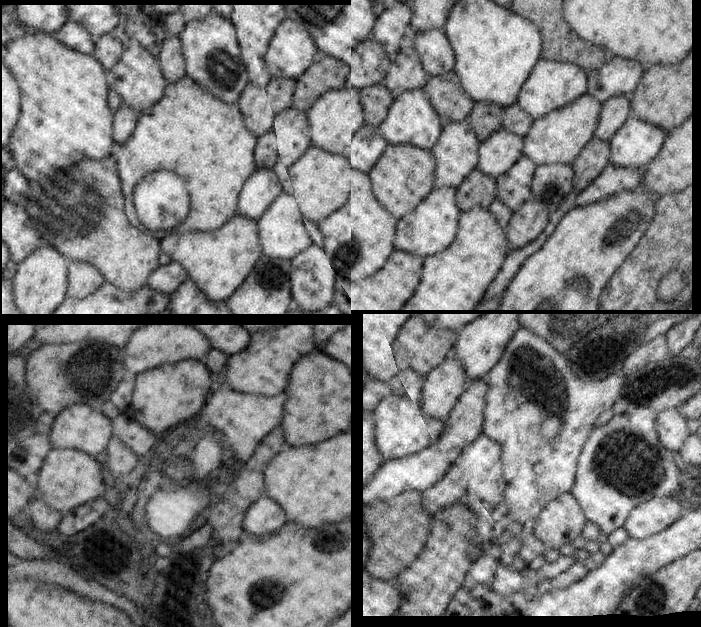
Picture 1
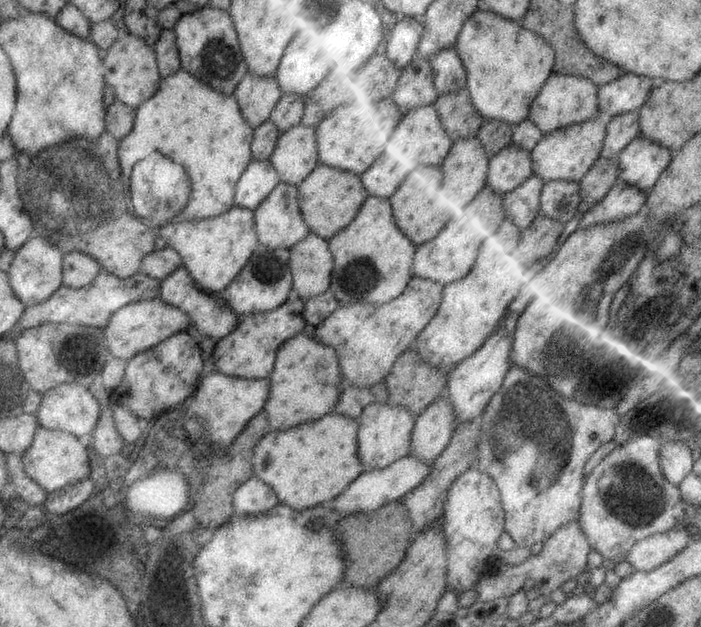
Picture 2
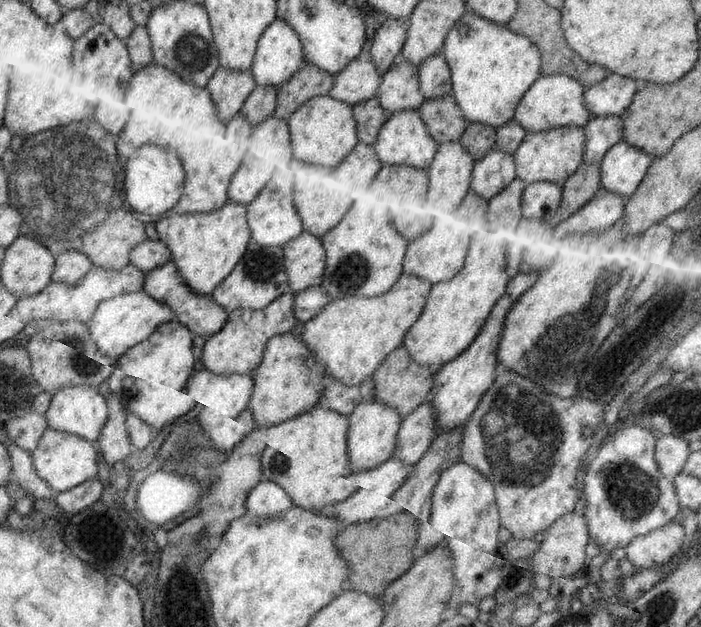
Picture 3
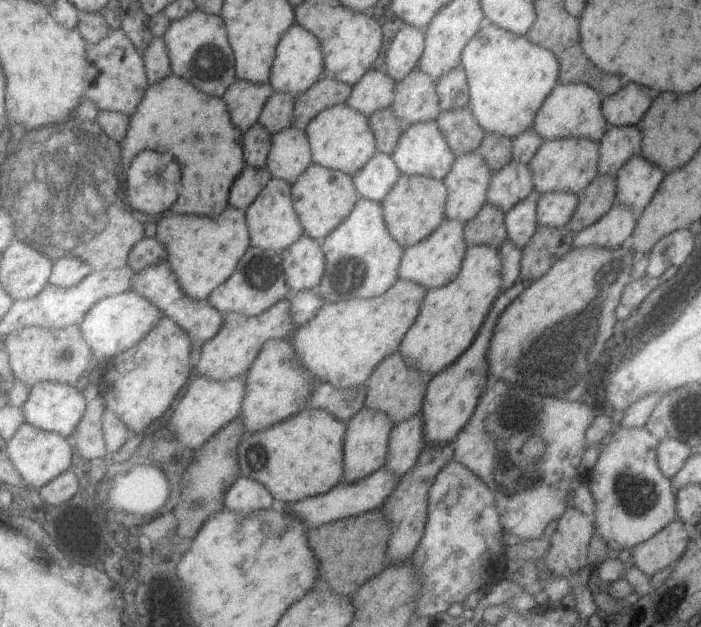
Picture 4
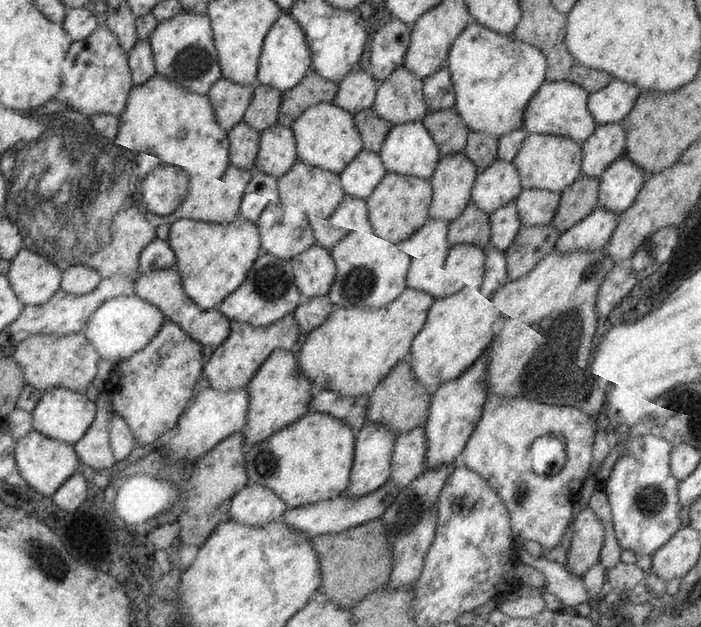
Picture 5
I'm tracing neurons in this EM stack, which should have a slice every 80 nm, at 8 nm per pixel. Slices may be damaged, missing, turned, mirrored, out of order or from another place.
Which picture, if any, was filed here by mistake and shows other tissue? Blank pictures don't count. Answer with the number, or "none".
none

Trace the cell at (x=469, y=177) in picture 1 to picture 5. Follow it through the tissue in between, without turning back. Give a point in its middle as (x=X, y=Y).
(x=471, y=227)

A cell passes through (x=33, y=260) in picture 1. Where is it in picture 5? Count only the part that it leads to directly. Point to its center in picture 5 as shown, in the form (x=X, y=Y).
(x=33, y=279)

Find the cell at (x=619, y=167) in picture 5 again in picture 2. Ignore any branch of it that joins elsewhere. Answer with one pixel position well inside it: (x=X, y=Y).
(x=640, y=164)

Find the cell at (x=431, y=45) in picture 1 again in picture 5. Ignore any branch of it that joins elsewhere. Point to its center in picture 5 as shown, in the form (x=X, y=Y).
(x=438, y=92)

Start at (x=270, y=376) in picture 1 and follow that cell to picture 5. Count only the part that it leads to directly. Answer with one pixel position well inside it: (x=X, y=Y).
(x=232, y=367)

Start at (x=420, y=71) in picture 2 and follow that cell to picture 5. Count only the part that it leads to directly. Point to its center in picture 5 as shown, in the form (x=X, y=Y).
(x=399, y=99)

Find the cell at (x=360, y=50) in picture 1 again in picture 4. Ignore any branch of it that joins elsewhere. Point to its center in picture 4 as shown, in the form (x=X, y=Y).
(x=375, y=90)

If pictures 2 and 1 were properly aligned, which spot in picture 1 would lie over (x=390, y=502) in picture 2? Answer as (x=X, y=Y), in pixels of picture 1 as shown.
(x=402, y=499)

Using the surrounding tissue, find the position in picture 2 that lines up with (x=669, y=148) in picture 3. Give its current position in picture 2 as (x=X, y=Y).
(x=682, y=149)

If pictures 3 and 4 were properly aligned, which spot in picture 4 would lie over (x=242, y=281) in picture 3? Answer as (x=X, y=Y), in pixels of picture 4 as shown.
(x=242, y=282)

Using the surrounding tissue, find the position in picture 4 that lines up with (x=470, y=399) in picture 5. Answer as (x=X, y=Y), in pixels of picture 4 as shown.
(x=457, y=393)

